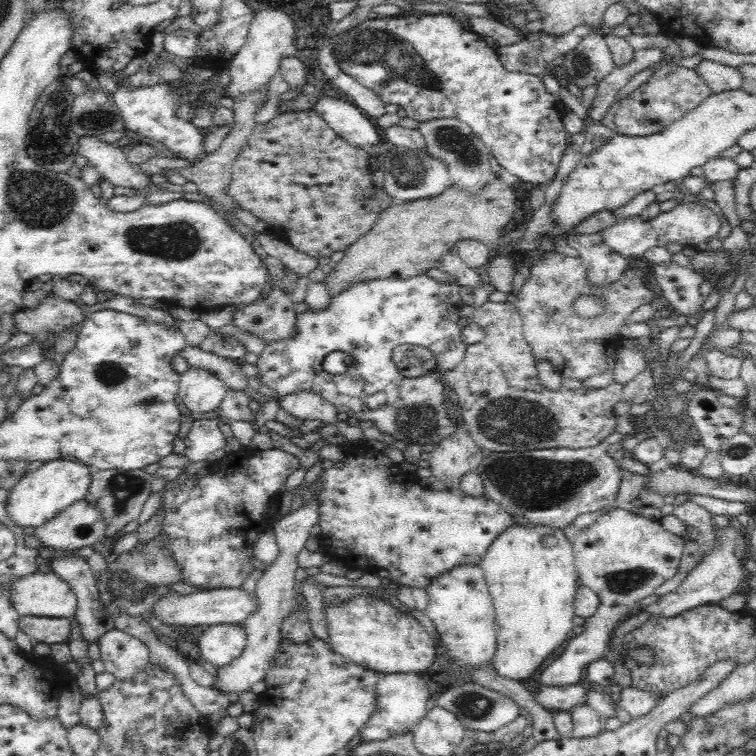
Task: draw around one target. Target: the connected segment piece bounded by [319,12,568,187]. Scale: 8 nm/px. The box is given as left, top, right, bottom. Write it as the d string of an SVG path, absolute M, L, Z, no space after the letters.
M417 12L369 17L363 24L342 33L326 34L319 40L320 46L324 44L333 48L334 58L345 74L372 90L385 104L402 106L408 117L424 122L456 116L467 122L483 140L489 154L522 182L545 187L558 171L568 137L562 125L558 96L547 92L541 77L504 69L497 50L490 48L483 36L467 30L456 17Z

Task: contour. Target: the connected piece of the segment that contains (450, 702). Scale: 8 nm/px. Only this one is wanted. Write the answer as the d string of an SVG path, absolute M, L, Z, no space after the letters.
M470 680L447 686L447 689L440 694L437 705L453 712L466 729L481 730L484 734L494 732L516 720L520 716L521 710L516 702L506 695Z

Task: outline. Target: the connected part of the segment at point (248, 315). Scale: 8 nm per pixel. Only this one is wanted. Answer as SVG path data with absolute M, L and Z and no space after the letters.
M280 278L276 282L276 286L272 288L266 297L256 304L245 305L244 308L233 313L234 326L246 332L252 332L256 336L260 336L264 342L274 342L274 340L284 340L290 338L294 328L296 328L296 311L294 304L290 301L289 296L284 294L283 289L278 288Z

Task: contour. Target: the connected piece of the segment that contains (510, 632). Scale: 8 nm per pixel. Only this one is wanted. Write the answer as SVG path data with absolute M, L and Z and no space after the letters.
M514 524L496 536L486 551L479 566L483 569L495 608L497 648L491 667L504 678L524 680L532 676L540 664L558 646L565 645L572 635L573 604L579 587L573 544L562 529L550 525Z

